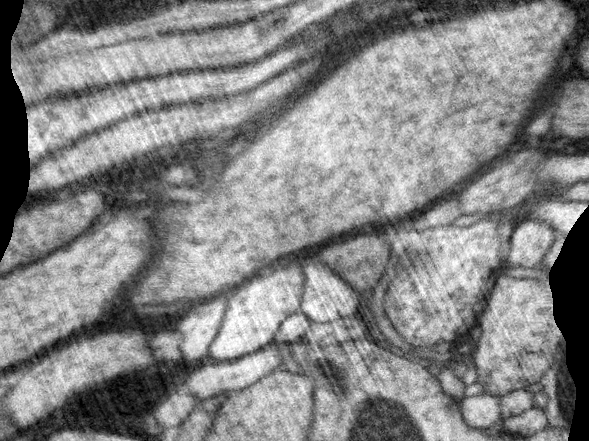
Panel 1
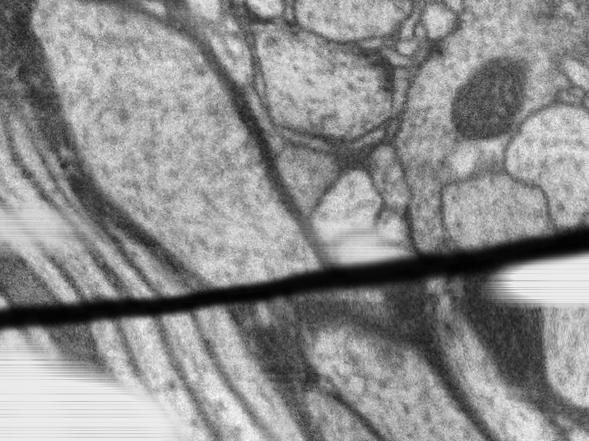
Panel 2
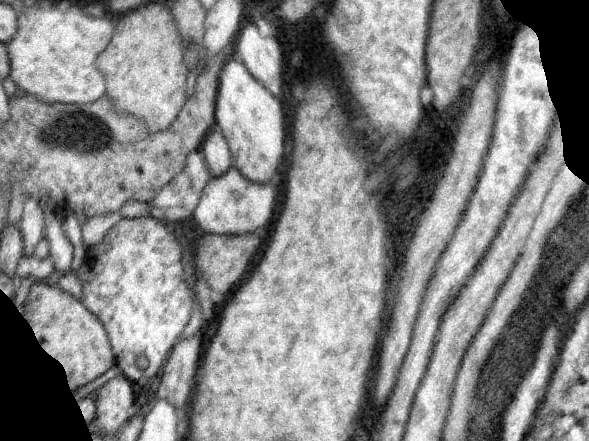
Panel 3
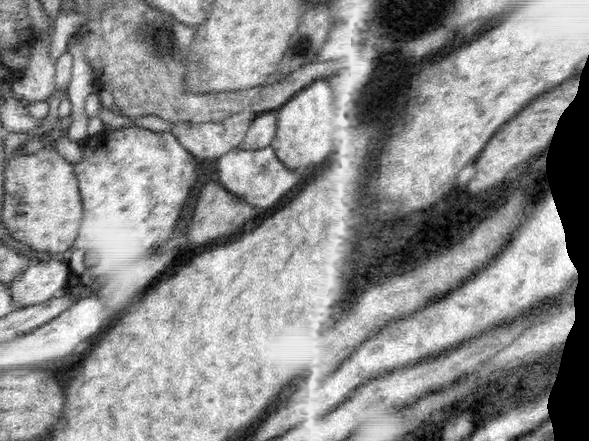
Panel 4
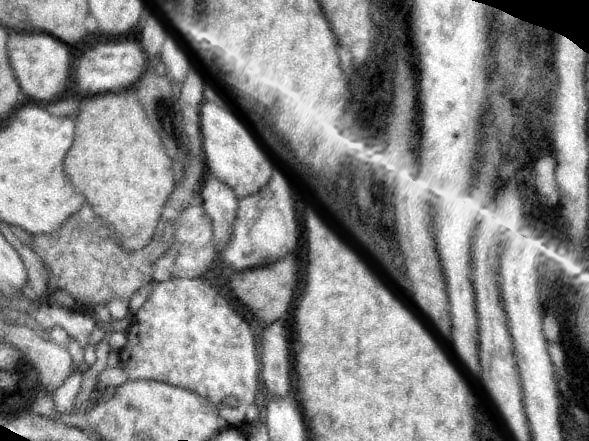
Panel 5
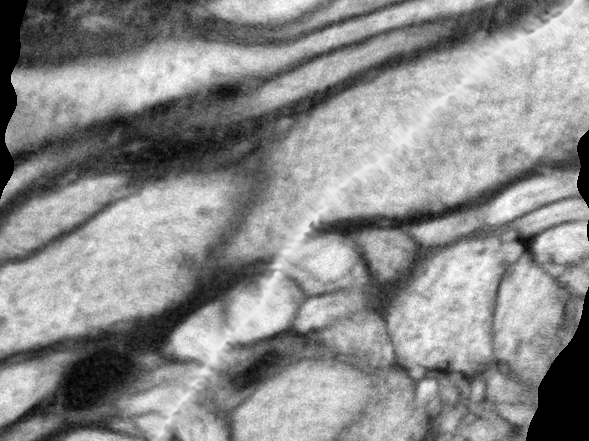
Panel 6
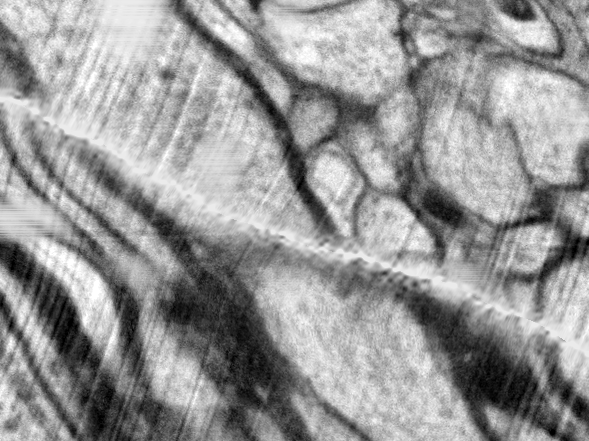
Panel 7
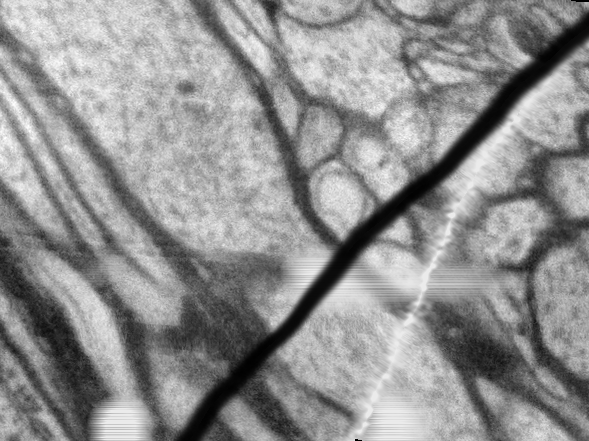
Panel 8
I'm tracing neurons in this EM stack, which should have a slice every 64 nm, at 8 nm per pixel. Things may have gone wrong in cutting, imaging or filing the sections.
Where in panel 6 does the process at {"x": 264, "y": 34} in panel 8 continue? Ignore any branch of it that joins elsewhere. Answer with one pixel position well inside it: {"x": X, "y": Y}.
{"x": 581, "y": 208}

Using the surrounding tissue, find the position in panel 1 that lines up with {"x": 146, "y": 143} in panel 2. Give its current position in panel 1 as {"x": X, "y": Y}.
{"x": 415, "y": 103}

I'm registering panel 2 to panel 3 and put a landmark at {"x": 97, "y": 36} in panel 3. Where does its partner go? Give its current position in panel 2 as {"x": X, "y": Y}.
{"x": 559, "y": 206}

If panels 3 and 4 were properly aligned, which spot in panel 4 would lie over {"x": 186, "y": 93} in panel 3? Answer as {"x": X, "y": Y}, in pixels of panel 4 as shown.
{"x": 272, "y": 76}

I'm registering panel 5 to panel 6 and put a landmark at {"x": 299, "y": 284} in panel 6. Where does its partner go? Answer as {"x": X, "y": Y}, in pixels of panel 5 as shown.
{"x": 253, "y": 197}

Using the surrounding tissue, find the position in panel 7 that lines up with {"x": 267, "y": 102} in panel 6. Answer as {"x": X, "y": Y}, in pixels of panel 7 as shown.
{"x": 181, "y": 274}

